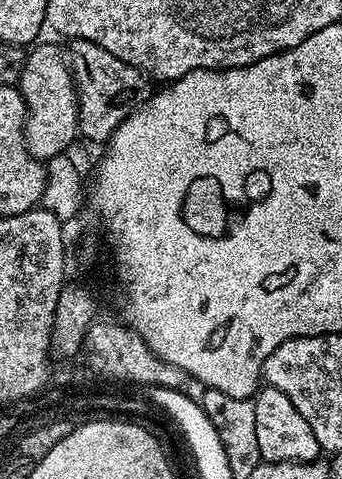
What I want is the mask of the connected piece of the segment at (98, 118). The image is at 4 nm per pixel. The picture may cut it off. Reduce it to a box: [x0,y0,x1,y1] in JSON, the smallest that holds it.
[68,39,150,142]

